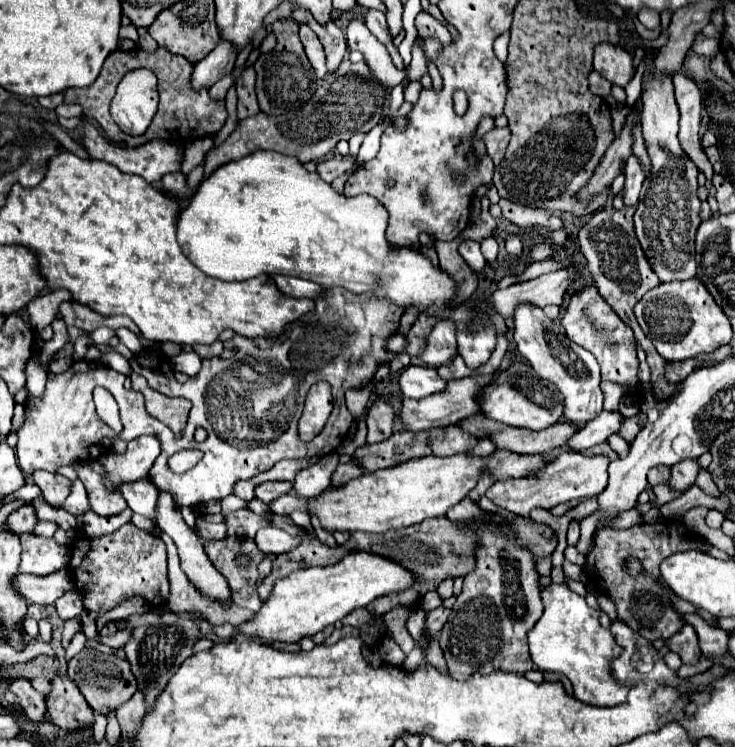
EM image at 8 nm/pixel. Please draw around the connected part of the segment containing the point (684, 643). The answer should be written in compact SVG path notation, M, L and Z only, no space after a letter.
M686 624L678 634L674 634L674 638L670 638L668 642L668 648L672 652L676 652L684 664L694 664L698 662L698 656L700 656L700 646L698 646L698 636L696 636L696 630Z

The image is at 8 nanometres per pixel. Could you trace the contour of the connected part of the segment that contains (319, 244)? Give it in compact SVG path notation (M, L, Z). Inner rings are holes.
M252 152L236 162L220 166L210 178L200 182L198 194L194 194L188 208L184 208L180 214L178 244L186 258L204 274L224 282L242 282L260 274L296 276L316 282L322 288L338 286L352 294L370 292L376 298L388 300L390 304L402 308L404 312L414 308L418 314L434 316L436 320L452 320L456 326L458 356L464 358L470 370L486 364L496 348L496 330L493 326L483 330L472 328L472 332L468 329L472 316L481 311L480 304L463 301L450 306L458 292L454 280L434 266L420 250L394 248L388 244L386 228L388 212L376 198L366 194L346 198L338 194L316 172L308 172L294 156L278 152Z

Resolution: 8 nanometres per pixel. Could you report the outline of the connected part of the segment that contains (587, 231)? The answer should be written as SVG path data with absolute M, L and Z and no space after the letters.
M606 206L604 210L598 210L598 214L588 216L588 222L580 228L578 242L580 242L580 250L586 258L586 268L588 268L590 276L594 278L594 282L598 286L598 292L610 304L610 308L620 316L620 320L632 328L636 342L646 350L646 362L652 370L652 380L650 380L652 382L652 392L654 392L654 398L660 402L660 400L670 398L670 394L676 392L678 384L670 384L664 378L662 356L654 350L652 342L646 340L646 334L642 334L642 328L638 326L636 316L634 316L636 302L648 290L656 288L660 284L660 280L654 274L638 238L634 234L632 216L634 216L634 210L626 210L626 208L624 210L614 210L614 208Z

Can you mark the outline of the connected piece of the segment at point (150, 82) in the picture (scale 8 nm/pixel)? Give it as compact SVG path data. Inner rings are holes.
M132 70L118 84L112 100L112 118L126 134L140 136L152 122L158 102L154 74L150 74L150 70Z

